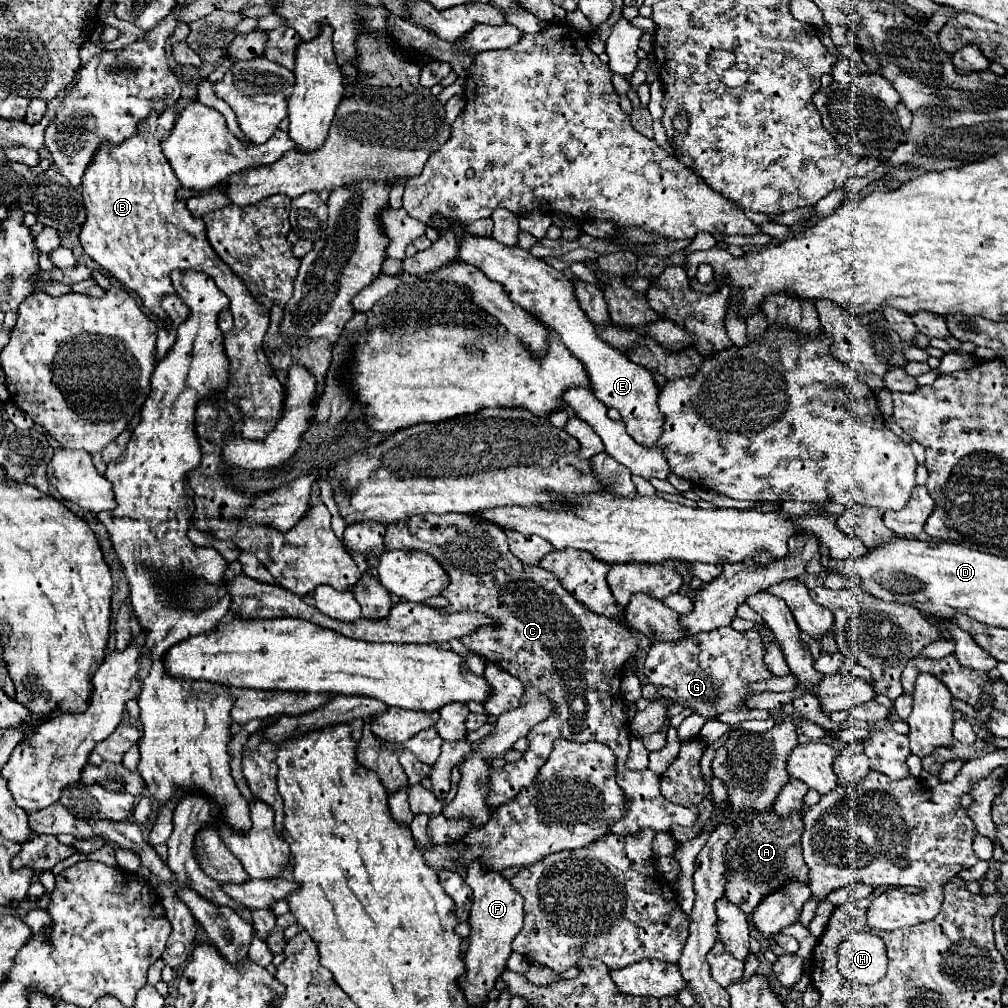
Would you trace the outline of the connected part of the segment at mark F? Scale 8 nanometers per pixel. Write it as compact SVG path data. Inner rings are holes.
M472 865L468 869L468 875L464 879L468 887L472 889L472 909L470 909L470 941L468 951L464 957L466 963L466 975L460 979L460 987L466 993L466 999L470 1005L478 1005L486 1001L488 991L494 987L496 977L506 969L506 961L512 953L510 945L512 939L520 933L522 921L524 921L524 899L516 889L512 889L512 883L500 873L484 873L480 865Z

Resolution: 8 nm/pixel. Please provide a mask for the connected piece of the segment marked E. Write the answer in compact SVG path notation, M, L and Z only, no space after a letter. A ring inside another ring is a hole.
M432 217L432 227L438 231L438 235L456 233L458 257L482 269L490 279L502 283L516 305L536 315L550 331L554 331L560 337L560 341L566 345L566 349L576 359L582 361L596 399L602 401L606 407L614 407L620 411L626 431L640 445L654 447L656 439L662 433L662 421L664 421L664 415L660 415L656 403L658 401L656 381L644 367L632 363L626 355L622 355L618 349L614 349L612 345L600 339L598 327L590 323L586 313L580 309L580 303L576 301L574 285L564 277L564 273L556 271L544 259L534 257L526 249L500 245L494 237L472 237L472 233L466 233L466 223L448 221L444 217Z

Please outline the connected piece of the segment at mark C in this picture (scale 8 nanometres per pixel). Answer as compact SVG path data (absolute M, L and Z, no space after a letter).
M414 515L406 521L386 525L384 547L388 551L416 549L432 555L450 577L448 587L442 591L448 605L440 611L478 611L494 619L494 625L484 625L484 629L478 629L470 637L460 637L460 641L472 653L478 653L488 663L512 673L524 685L540 689L540 693L552 701L548 719L534 725L526 735L530 747L522 759L502 768L492 767L490 807L512 801L520 789L528 787L538 775L538 769L546 763L552 743L562 737L582 743L598 741L612 747L618 761L618 785L624 789L626 799L626 815L610 827L612 833L630 835L646 827L660 833L670 831L676 823L694 825L698 811L666 801L660 793L658 775L650 769L626 769L630 733L624 701L620 697L620 681L624 663L638 651L628 627L618 625L608 617L600 617L598 613L590 613L586 605L580 605L580 601L560 585L554 573L548 573L540 565L524 565L518 561L508 549L504 529L484 521L480 515Z

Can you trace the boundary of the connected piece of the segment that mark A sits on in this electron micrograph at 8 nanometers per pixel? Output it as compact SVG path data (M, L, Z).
M770 811L758 815L740 817L740 827L734 839L728 843L728 883L724 895L728 901L738 905L744 913L754 911L754 907L774 889L780 889L788 879L796 877L808 881L808 867L802 859L800 835L802 835L802 813L790 815L786 819L776 817Z

